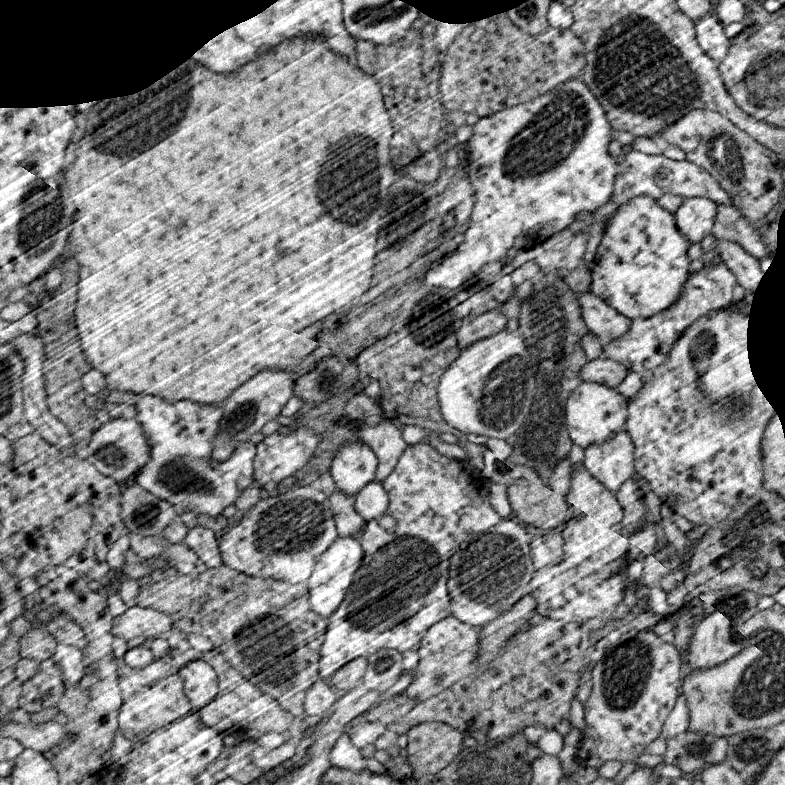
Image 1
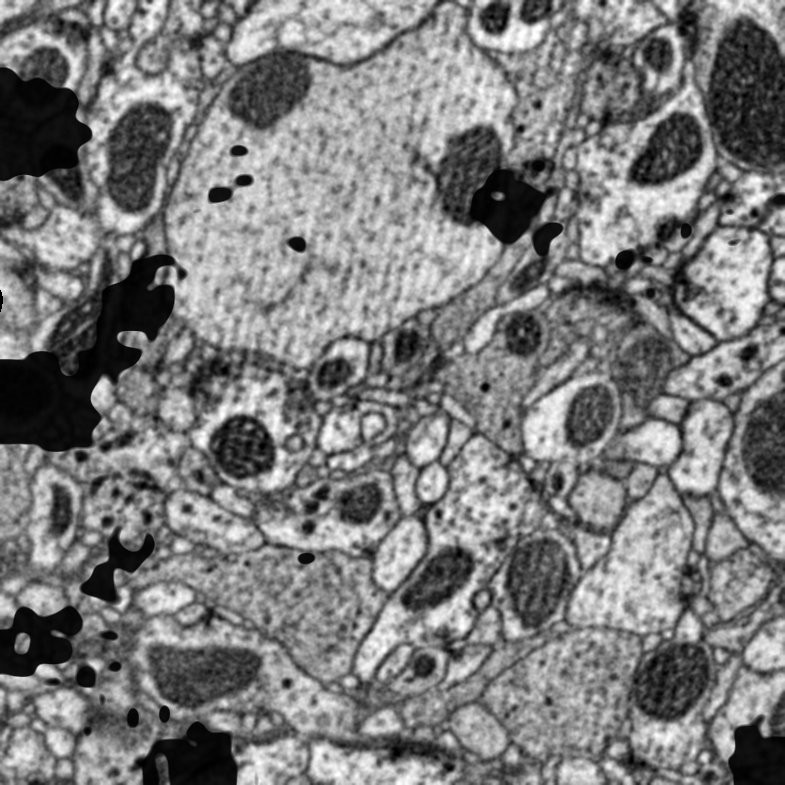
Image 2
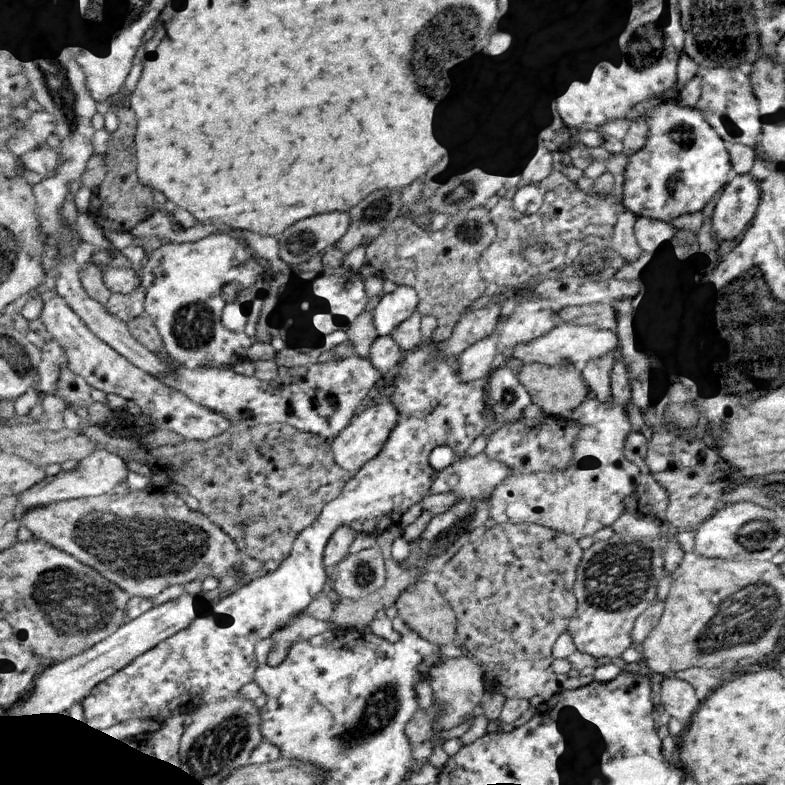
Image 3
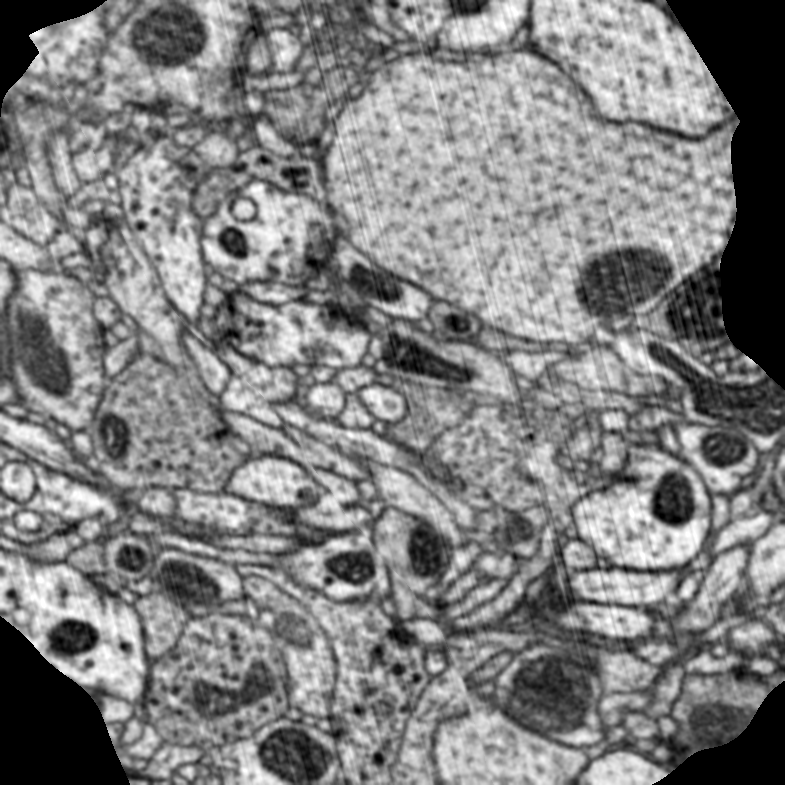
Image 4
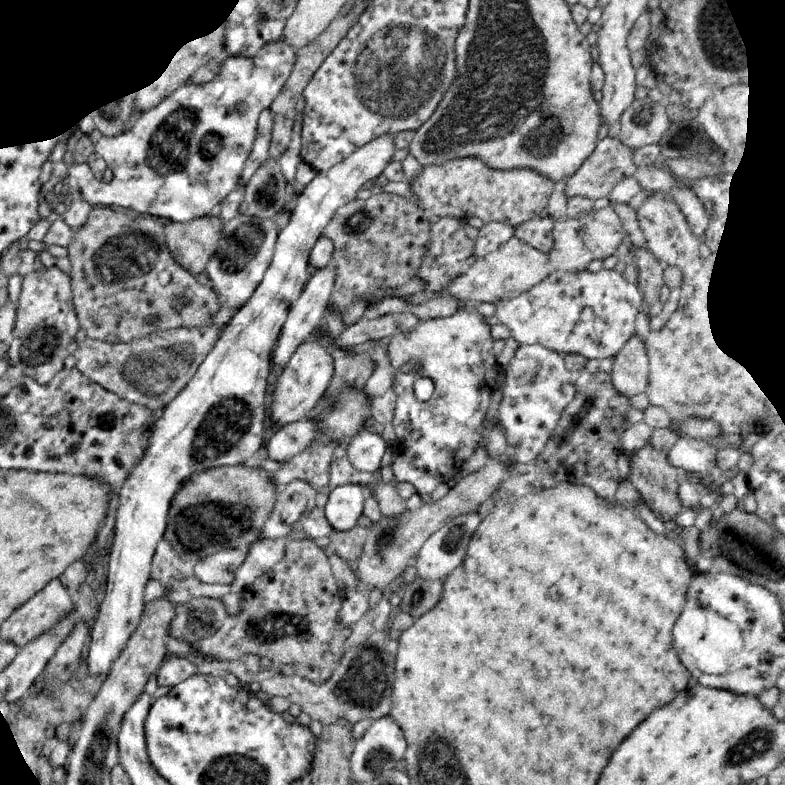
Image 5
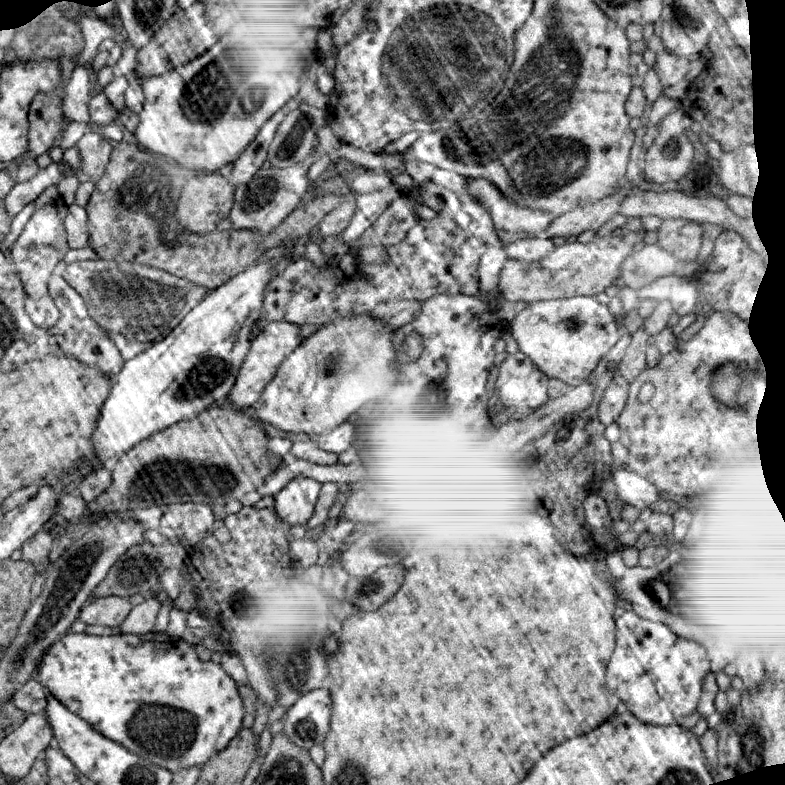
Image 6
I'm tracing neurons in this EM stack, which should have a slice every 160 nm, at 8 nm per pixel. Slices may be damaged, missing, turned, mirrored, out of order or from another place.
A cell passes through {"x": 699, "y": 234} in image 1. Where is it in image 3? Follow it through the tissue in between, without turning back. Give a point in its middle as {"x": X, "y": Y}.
{"x": 739, "y": 203}

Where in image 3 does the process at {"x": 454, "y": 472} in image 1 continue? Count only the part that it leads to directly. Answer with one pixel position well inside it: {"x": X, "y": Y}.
{"x": 214, "y": 658}

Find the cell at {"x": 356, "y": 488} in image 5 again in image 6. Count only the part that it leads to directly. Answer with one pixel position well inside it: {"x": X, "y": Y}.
{"x": 293, "y": 505}

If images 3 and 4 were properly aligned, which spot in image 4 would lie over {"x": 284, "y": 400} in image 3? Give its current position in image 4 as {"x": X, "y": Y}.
{"x": 237, "y": 386}

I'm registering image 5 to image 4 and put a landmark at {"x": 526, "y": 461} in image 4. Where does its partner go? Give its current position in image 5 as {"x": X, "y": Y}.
{"x": 271, "y": 628}

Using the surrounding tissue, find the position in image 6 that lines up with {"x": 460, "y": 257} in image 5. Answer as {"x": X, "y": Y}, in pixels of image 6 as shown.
{"x": 464, "y": 256}

